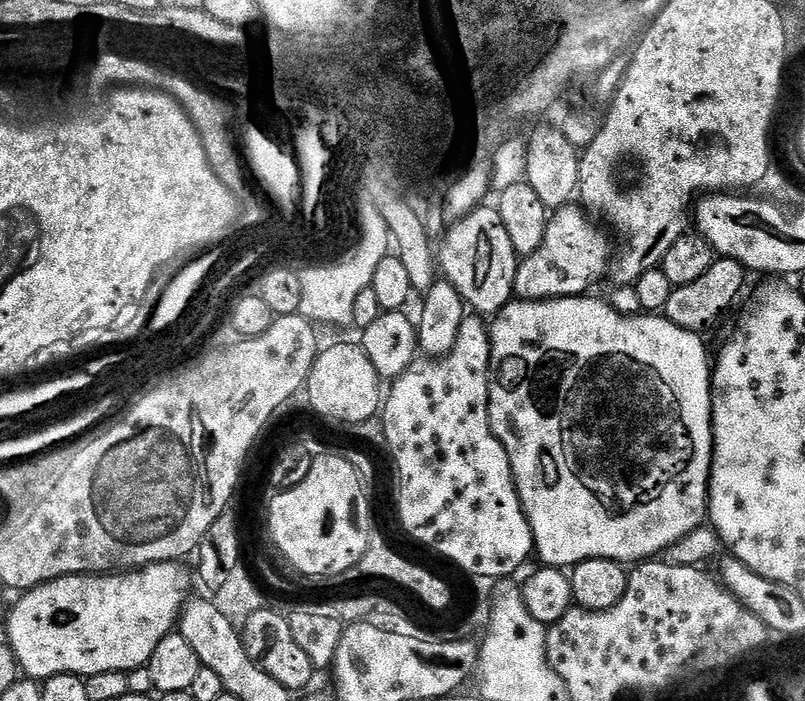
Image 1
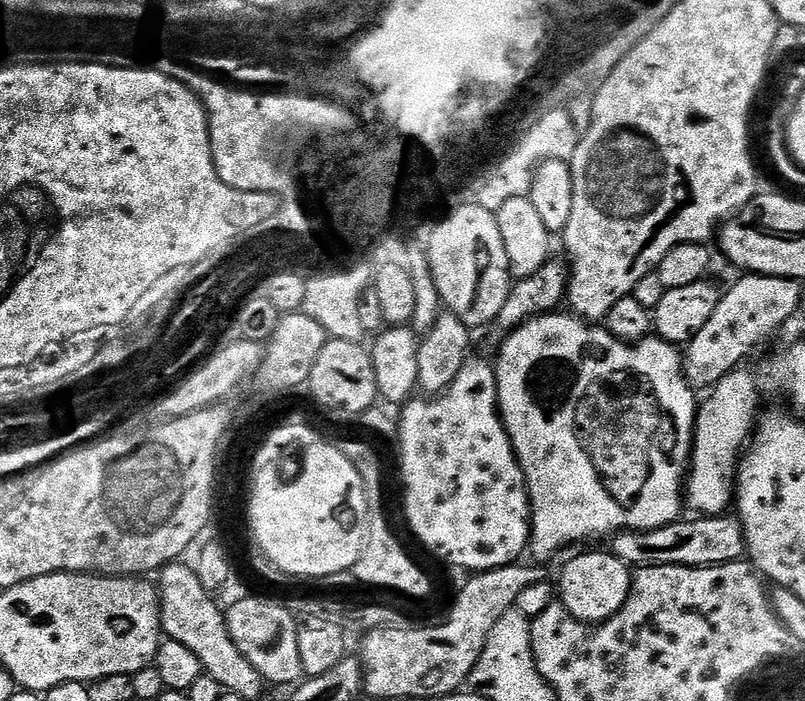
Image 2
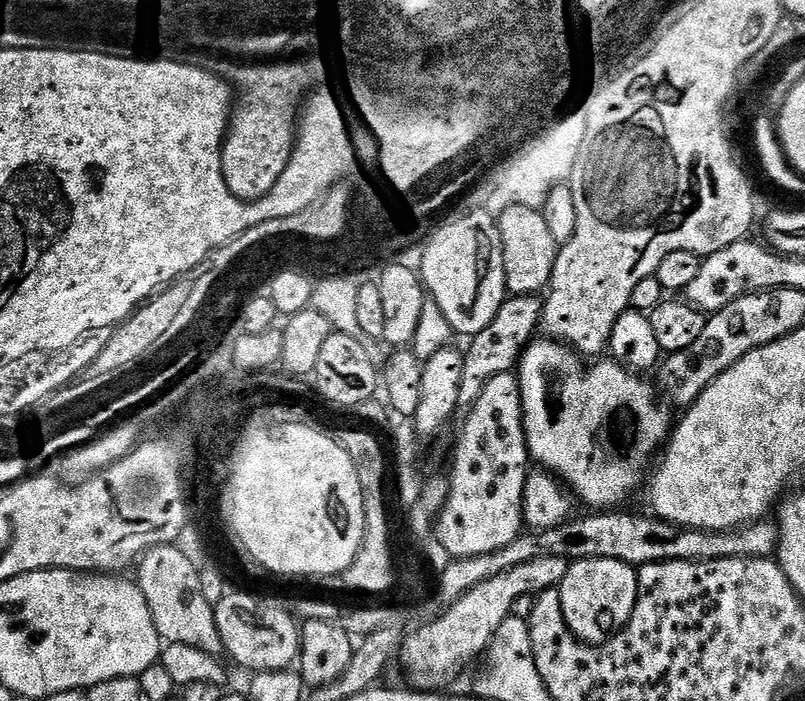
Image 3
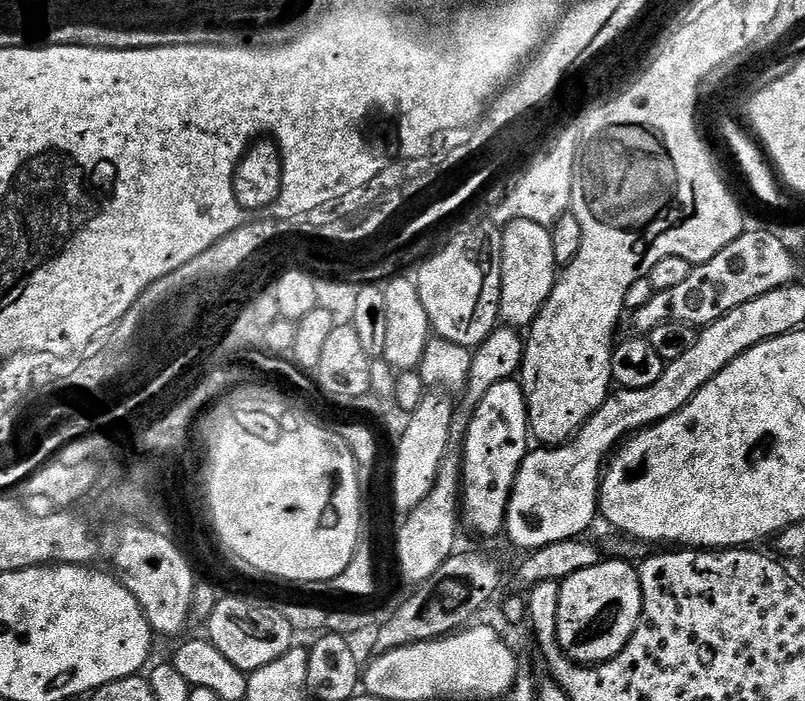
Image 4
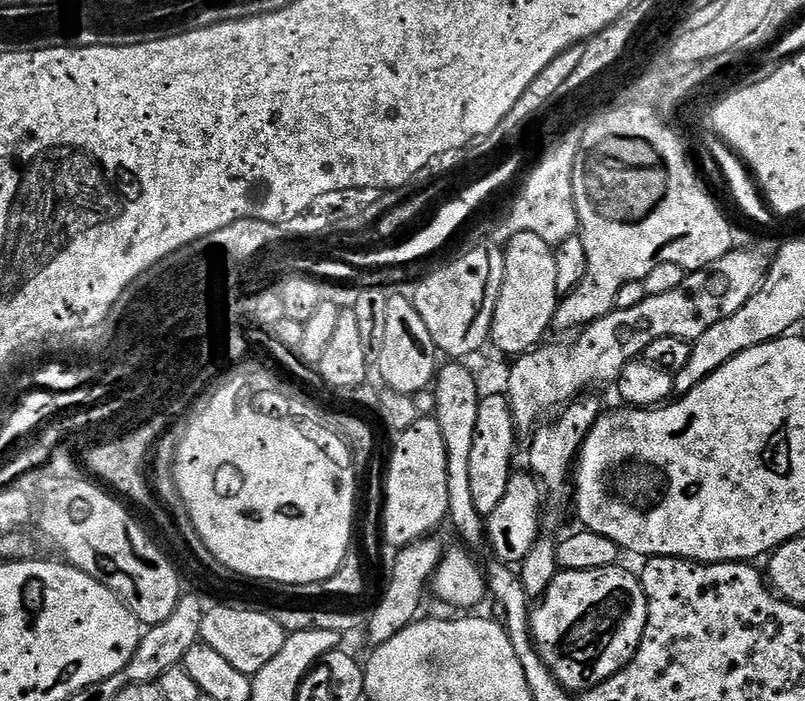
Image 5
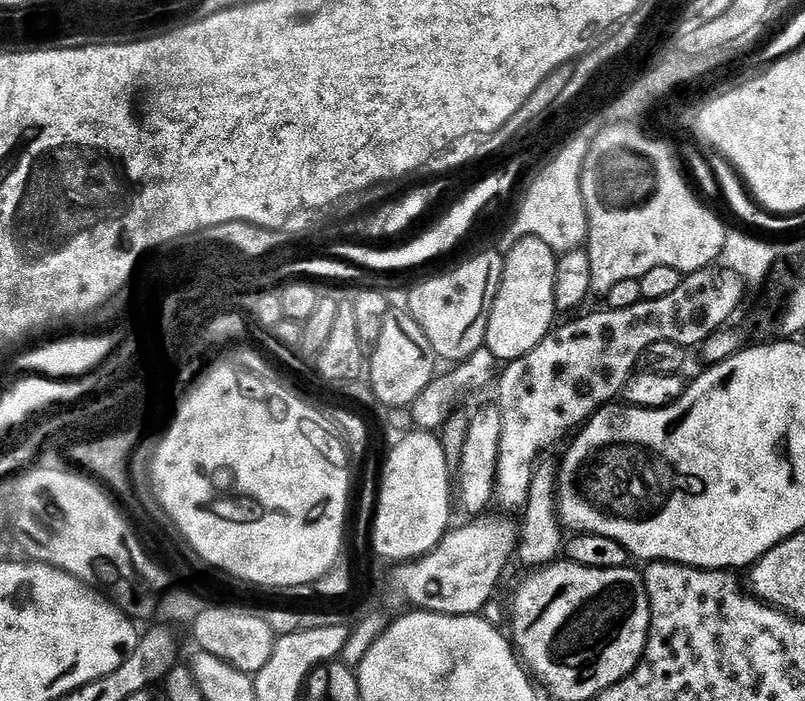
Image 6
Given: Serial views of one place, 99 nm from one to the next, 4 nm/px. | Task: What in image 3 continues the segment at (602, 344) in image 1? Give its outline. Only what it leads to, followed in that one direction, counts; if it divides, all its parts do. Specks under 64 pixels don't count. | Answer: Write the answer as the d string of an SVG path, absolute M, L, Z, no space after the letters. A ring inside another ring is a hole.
M547 338L533 339L532 343L529 344L525 350L524 355L520 357L518 379L520 382L520 397L522 398L522 406L524 407L524 433L526 434L526 442L528 443L528 455L535 463L536 460L540 463L537 465L539 465L541 469L547 470L559 477L559 479L571 489L575 499L579 501L579 503L581 500L582 503L589 504L589 509L592 510L616 510L621 506L627 505L624 503L626 503L639 488L641 491L642 485L645 483L646 477L649 475L658 453L665 447L666 441L674 427L674 416L672 420L671 412L673 409L662 399L661 393L653 381L652 385L651 382L648 381L648 378L634 373L628 368L623 368L622 365L616 363L615 360L611 358L600 358L595 362L589 363L592 364L589 368L583 363L587 364L573 349L569 348L568 345L562 344L558 340L550 340Z

